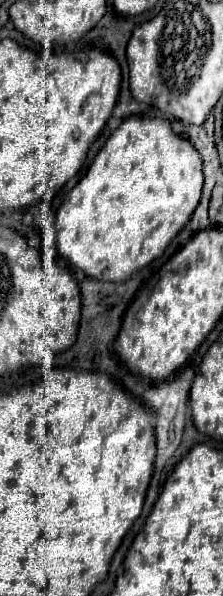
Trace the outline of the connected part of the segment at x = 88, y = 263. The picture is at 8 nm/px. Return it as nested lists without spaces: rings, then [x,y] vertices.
[[[126,118],[106,140],[84,178],[64,196],[54,220],[58,256],[80,268],[88,278],[126,282],[136,270],[160,258],[172,238],[192,218],[202,192],[202,158],[190,140],[176,136],[168,120]]]

